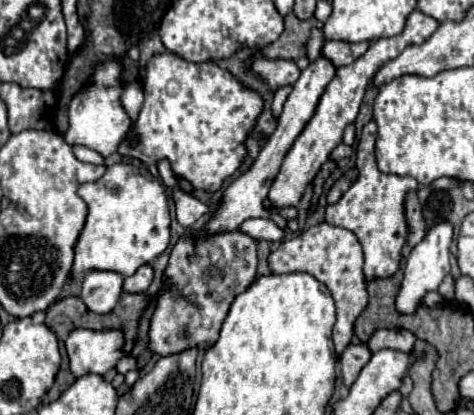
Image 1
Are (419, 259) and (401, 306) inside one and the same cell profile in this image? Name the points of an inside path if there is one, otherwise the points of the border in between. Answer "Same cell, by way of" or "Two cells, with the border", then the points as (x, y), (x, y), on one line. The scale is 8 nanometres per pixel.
Same cell, by way of (415, 283)

